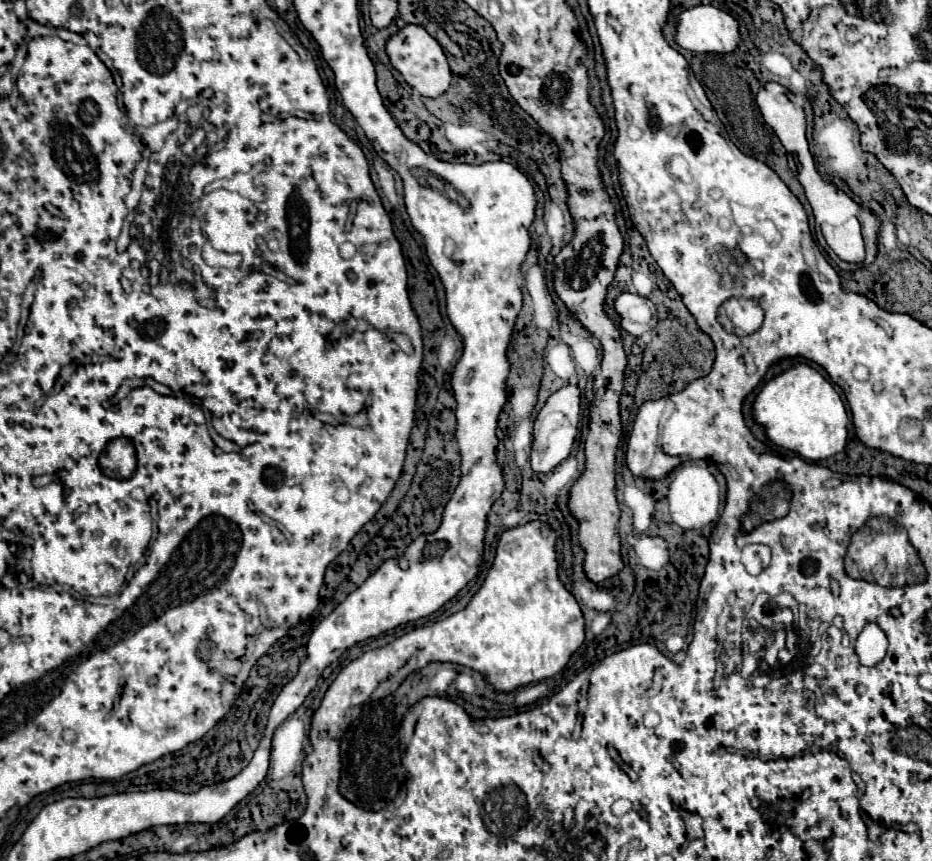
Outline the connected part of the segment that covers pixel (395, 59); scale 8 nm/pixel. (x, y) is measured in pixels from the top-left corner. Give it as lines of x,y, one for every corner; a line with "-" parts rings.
407,25
407,27
399,29
395,35
391,35
387,39
385,51
391,65
423,97
439,97
441,93
445,93
449,89
451,69
447,65
447,57
443,53
443,49
439,49
439,43
423,27

